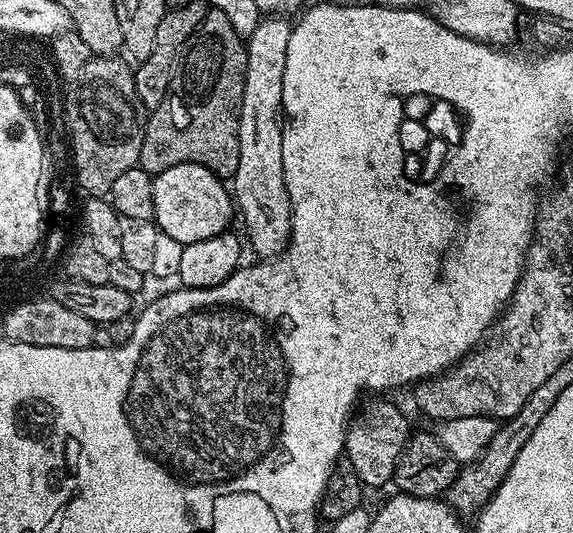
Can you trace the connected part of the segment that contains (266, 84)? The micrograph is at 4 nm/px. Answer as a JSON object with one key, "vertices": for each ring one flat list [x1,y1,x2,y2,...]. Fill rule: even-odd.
{"vertices":[[264,17,252,34,247,36,246,85,242,89,242,113,240,114,240,148,238,149,238,169,230,177,230,191,234,196,238,215,244,218,248,229,246,243,261,260,276,258,288,248,292,239,292,206,290,193,286,193,286,181,282,173,282,73,286,73,286,45,290,45,292,23,284,17]]}

